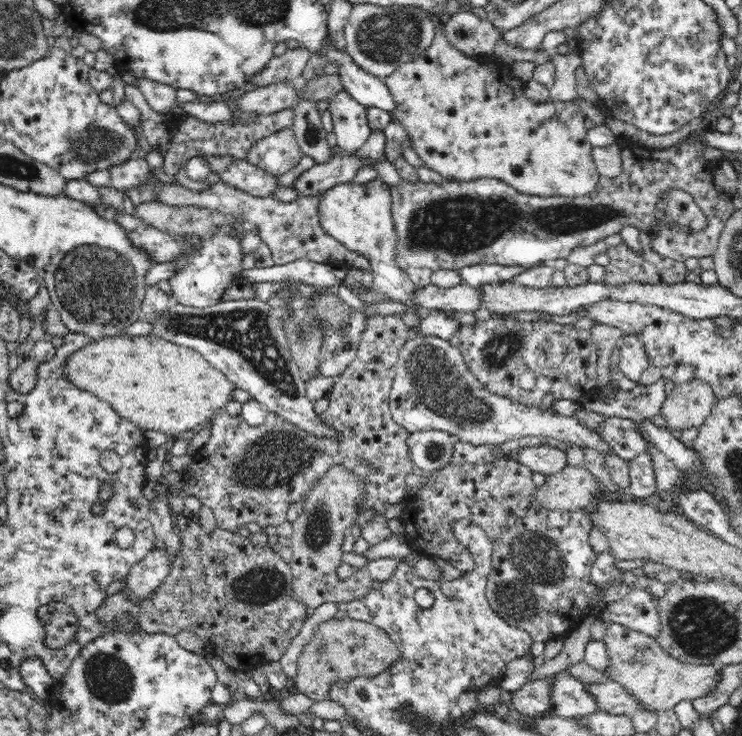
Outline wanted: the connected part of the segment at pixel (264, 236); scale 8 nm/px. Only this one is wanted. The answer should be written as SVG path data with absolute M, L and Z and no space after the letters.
M179 182L172 185L158 185L157 183L152 190L157 194L156 202L176 208L198 206L208 210L218 210L224 215L232 214L237 218L242 218L248 226L256 225L261 240L268 245L272 252L274 265L284 265L296 260L307 259L320 264L344 268L354 267L371 272L370 261L366 257L346 248L344 244L336 241L333 236L322 229L320 217L318 217L318 202L320 202L321 194L303 196L295 202L284 203L282 200L272 197L257 198L222 182L211 185L202 192L192 192L181 186Z

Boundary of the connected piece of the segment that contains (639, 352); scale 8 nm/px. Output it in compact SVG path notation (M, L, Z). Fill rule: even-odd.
M623 335L617 346L619 350L618 367L626 378L638 384L642 374L649 367L643 342L637 335Z

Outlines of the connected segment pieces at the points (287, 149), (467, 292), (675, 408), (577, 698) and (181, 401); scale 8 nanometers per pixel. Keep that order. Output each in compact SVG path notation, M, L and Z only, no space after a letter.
M290 127L258 140L248 150L246 160L267 174L278 177L292 170L303 156L295 139L293 127Z
M430 283L424 288L415 290L413 302L422 311L437 308L438 310L456 310L473 313L481 306L481 288L460 284L450 288L440 288Z
M694 378L672 388L660 408L660 415L667 421L669 430L682 432L692 426L699 428L710 416L717 401L712 387Z
M563 671L552 677L551 714L566 719L579 719L598 711L594 697L582 682Z
M124 334L92 341L64 361L63 375L80 390L91 392L100 400L108 402L124 420L134 422L143 430L158 430L168 437L205 424L216 411L224 409L225 404L233 400L232 391L236 389L227 376L208 363L199 352L154 334Z

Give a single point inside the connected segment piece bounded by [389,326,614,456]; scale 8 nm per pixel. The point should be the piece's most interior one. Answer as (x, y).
(433, 389)

